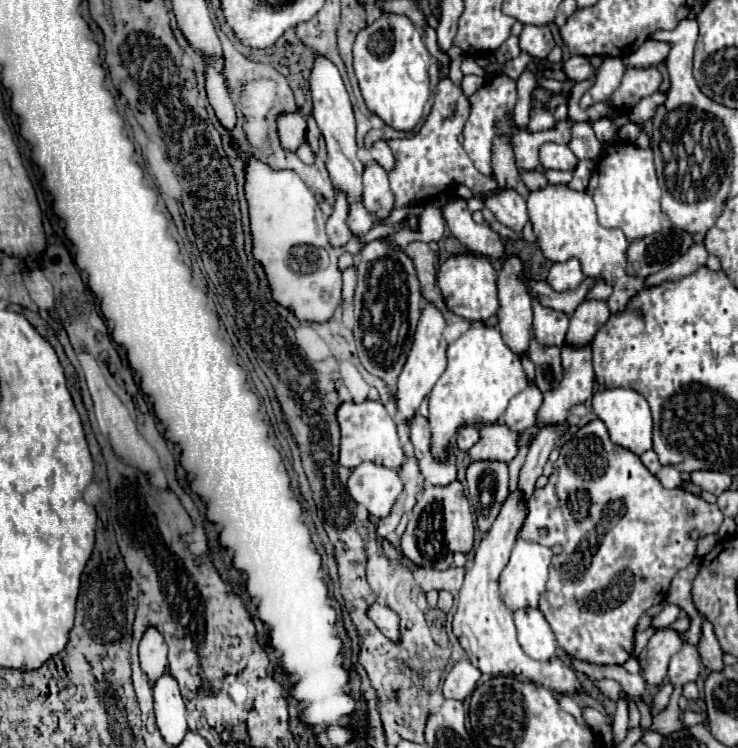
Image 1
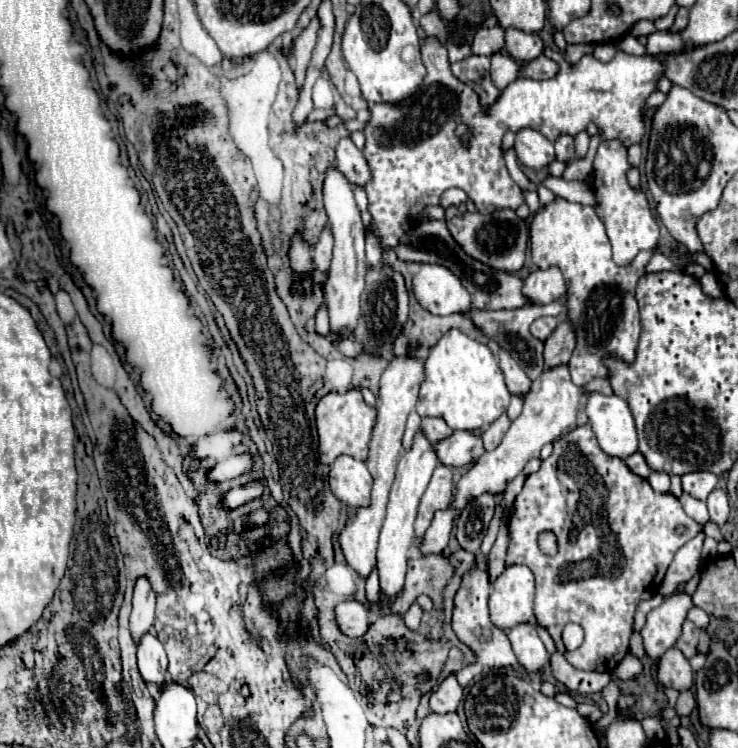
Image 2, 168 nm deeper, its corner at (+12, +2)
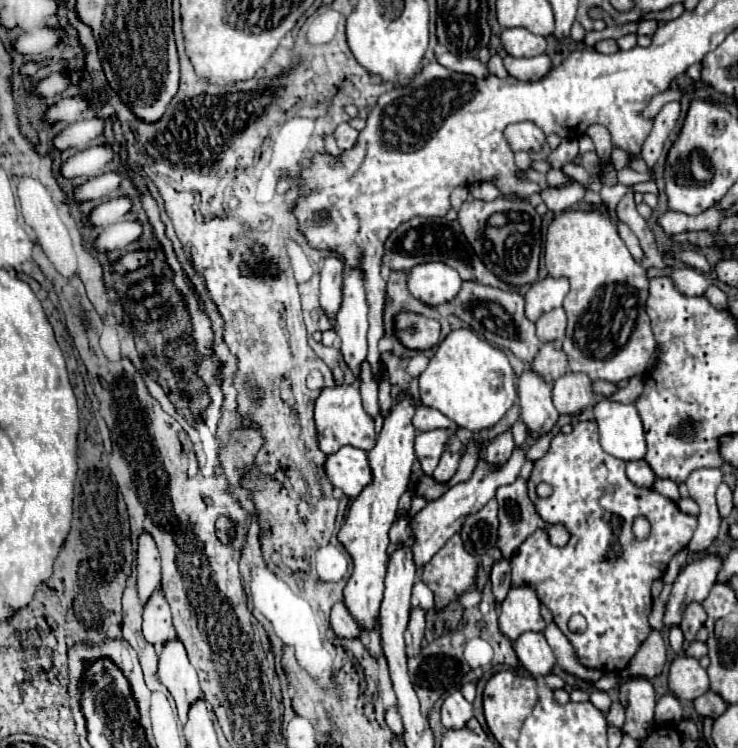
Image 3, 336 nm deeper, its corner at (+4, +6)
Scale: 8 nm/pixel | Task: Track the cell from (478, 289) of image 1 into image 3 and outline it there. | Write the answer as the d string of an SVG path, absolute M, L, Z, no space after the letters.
M442 262L418 264L408 272L408 290L428 306L452 302L462 288L462 278Z

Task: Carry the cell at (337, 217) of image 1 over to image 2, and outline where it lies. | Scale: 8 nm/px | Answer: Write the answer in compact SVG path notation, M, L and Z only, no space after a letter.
M326 226L314 248L314 264L320 272L326 272L330 266L330 260L332 260L332 232Z

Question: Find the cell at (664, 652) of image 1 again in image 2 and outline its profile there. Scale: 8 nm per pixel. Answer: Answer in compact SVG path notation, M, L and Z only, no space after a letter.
M674 592L648 614L648 620L642 628L644 648L648 656L660 658L668 648L676 644L682 622L686 620L690 608L694 608L692 596L686 592Z

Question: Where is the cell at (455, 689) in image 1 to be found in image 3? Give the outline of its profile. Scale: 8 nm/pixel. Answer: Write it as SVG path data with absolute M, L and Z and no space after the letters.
M454 690L442 702L442 726L444 728L464 728L472 718L472 704L462 696L460 690Z

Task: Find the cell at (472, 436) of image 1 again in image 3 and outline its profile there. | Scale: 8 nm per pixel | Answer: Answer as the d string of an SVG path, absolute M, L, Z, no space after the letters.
M418 406L416 414L414 414L414 426L420 432L428 432L428 430L436 430L436 428L452 428L454 422L448 420L448 416L444 416L442 412L434 410L434 408L426 408L426 406Z

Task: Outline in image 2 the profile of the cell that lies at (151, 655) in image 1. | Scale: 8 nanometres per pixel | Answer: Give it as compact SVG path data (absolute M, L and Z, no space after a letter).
M140 576L134 586L134 598L132 598L132 612L130 612L130 630L134 640L138 642L140 636L154 626L154 606L156 606L156 594L148 582L146 576Z

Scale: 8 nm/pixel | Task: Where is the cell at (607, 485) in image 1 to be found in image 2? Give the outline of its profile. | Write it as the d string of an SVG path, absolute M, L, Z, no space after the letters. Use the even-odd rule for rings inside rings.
M590 424L578 426L566 436L562 436L564 450L558 454L558 458L550 456L542 460L542 466L536 474L530 474L524 482L522 492L514 500L514 514L510 518L510 544L506 552L506 564L524 564L532 570L536 576L536 620L540 626L550 628L550 636L556 642L556 648L566 654L568 662L578 670L594 670L594 672L612 672L620 660L628 654L628 640L632 636L632 624L634 624L634 610L640 600L650 598L658 592L660 582L678 552L680 546L684 546L690 538L694 538L702 526L694 522L686 512L682 510L680 502L672 494L656 494L652 492L650 484L646 480L640 480L640 476L632 476L628 472L628 466L620 458L610 458L604 454L596 442L596 436L590 428ZM558 468L558 470L556 470ZM562 484L564 492L562 492ZM568 496L568 506L566 498ZM572 496L580 502L576 504ZM568 520L570 520L570 532L568 532ZM684 526L686 532L678 534L676 528ZM550 530L558 536L558 554L546 556L540 552L536 538L540 532ZM568 622L576 622L584 628L584 642L578 650L566 652L562 644L562 630Z

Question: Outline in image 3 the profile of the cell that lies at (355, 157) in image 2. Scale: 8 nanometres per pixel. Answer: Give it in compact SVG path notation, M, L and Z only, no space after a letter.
M340 124L334 132L334 138L340 150L352 150L358 140L358 130L354 130L350 124Z

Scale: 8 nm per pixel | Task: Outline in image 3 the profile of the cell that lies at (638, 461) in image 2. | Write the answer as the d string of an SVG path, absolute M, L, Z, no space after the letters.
M632 460L626 464L626 476L636 484L636 486L652 486L656 480L656 474L648 466L646 460Z

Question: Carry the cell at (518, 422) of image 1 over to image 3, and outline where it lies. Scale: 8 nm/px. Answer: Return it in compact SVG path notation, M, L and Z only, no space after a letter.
M506 430L498 434L494 440L490 440L490 444L486 446L486 460L492 464L502 464L512 454L512 448L514 448L512 430Z

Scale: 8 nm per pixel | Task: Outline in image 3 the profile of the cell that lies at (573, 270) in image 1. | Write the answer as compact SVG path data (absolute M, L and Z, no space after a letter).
M546 276L534 282L526 292L526 316L536 322L544 312L560 308L568 294L568 280Z

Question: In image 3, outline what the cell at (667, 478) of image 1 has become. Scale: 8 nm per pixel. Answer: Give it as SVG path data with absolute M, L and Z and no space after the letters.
M656 478L654 482L654 490L658 490L662 496L678 502L680 500L680 492L678 492L678 484L674 480L666 480L666 478Z

